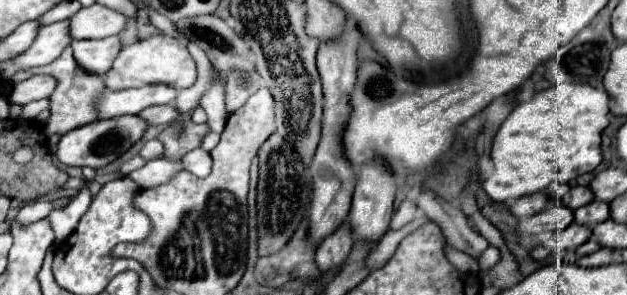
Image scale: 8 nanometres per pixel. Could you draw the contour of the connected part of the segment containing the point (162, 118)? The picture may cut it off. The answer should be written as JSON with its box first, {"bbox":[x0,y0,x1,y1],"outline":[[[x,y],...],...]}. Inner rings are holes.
{"bbox":[139,104,179,124],"outline":[[[165,104],[165,106],[149,106],[139,116],[143,116],[143,120],[147,120],[149,124],[171,124],[173,120],[177,120],[179,112],[173,104]]]}

